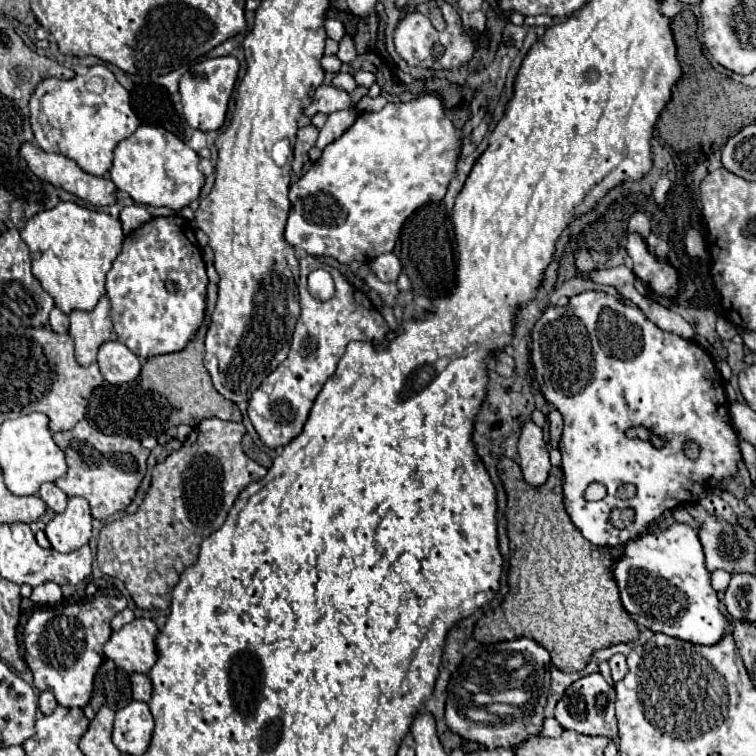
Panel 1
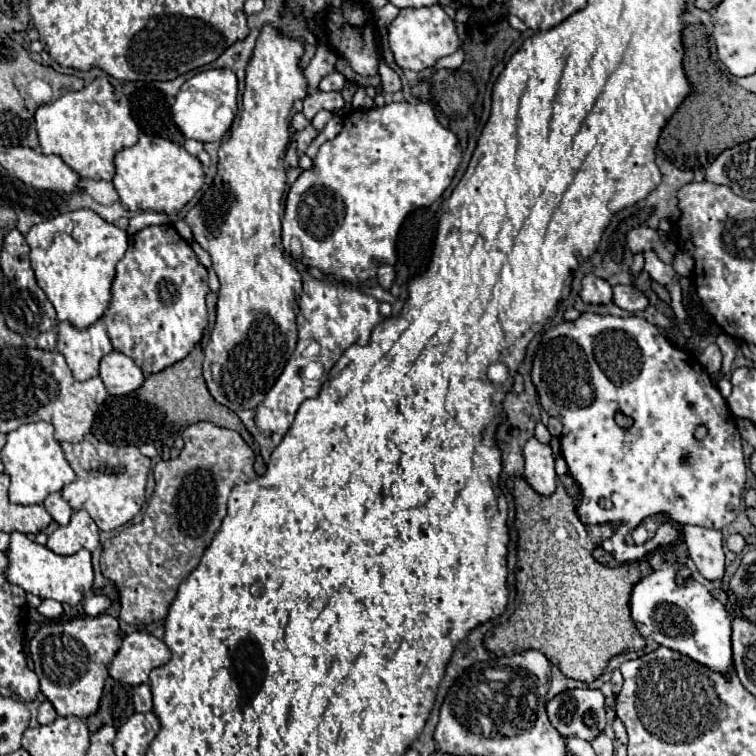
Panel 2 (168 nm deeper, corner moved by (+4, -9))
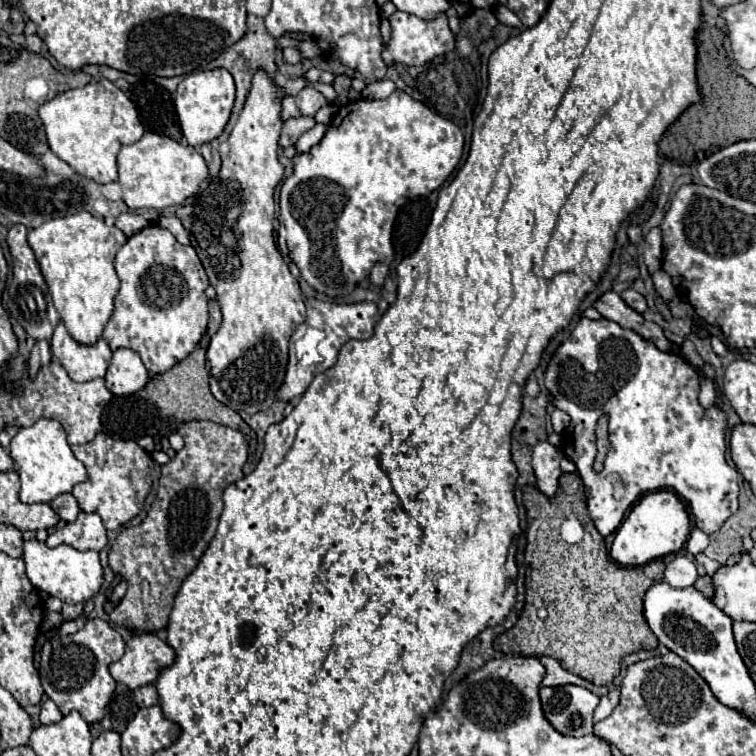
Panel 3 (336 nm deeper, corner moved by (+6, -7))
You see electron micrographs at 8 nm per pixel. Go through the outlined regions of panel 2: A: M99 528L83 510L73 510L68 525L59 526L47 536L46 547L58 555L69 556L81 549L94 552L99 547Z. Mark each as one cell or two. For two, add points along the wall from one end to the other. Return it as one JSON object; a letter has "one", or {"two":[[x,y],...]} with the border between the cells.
{"A":"one"}

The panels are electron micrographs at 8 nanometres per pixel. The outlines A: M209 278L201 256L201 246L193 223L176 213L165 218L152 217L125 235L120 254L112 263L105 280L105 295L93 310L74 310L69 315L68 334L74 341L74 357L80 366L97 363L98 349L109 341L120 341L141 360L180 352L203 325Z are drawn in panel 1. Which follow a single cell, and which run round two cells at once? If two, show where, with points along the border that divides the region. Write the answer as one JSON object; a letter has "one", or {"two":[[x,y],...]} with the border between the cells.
{"A":{"two":[[105,295],[108,298],[110,307],[109,318],[117,340]]}}

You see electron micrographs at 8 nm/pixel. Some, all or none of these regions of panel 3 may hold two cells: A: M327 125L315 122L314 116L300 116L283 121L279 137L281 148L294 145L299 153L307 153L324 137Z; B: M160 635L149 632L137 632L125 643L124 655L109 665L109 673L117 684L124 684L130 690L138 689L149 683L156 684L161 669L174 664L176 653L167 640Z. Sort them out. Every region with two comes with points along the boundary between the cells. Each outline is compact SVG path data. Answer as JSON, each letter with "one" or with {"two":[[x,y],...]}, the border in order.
{"A":{"two":[[316,124],[306,130],[294,144]]},"B":"one"}

